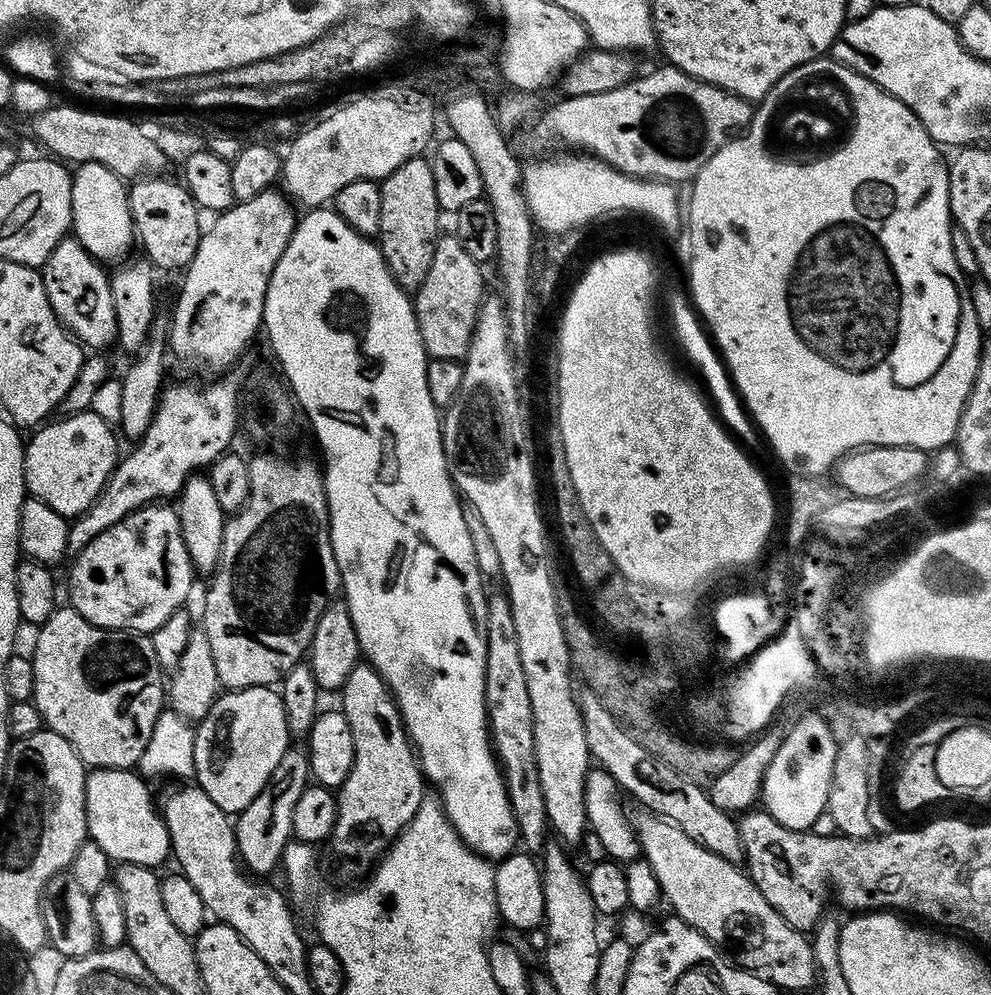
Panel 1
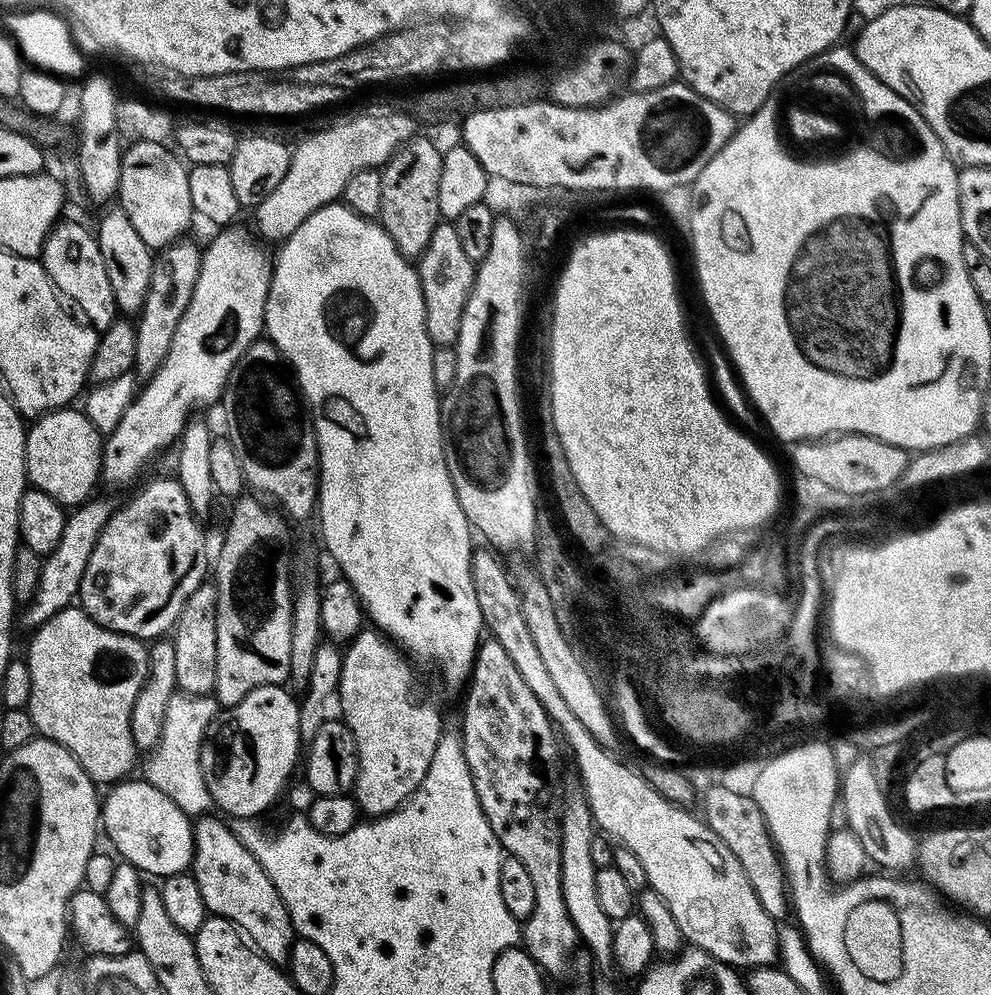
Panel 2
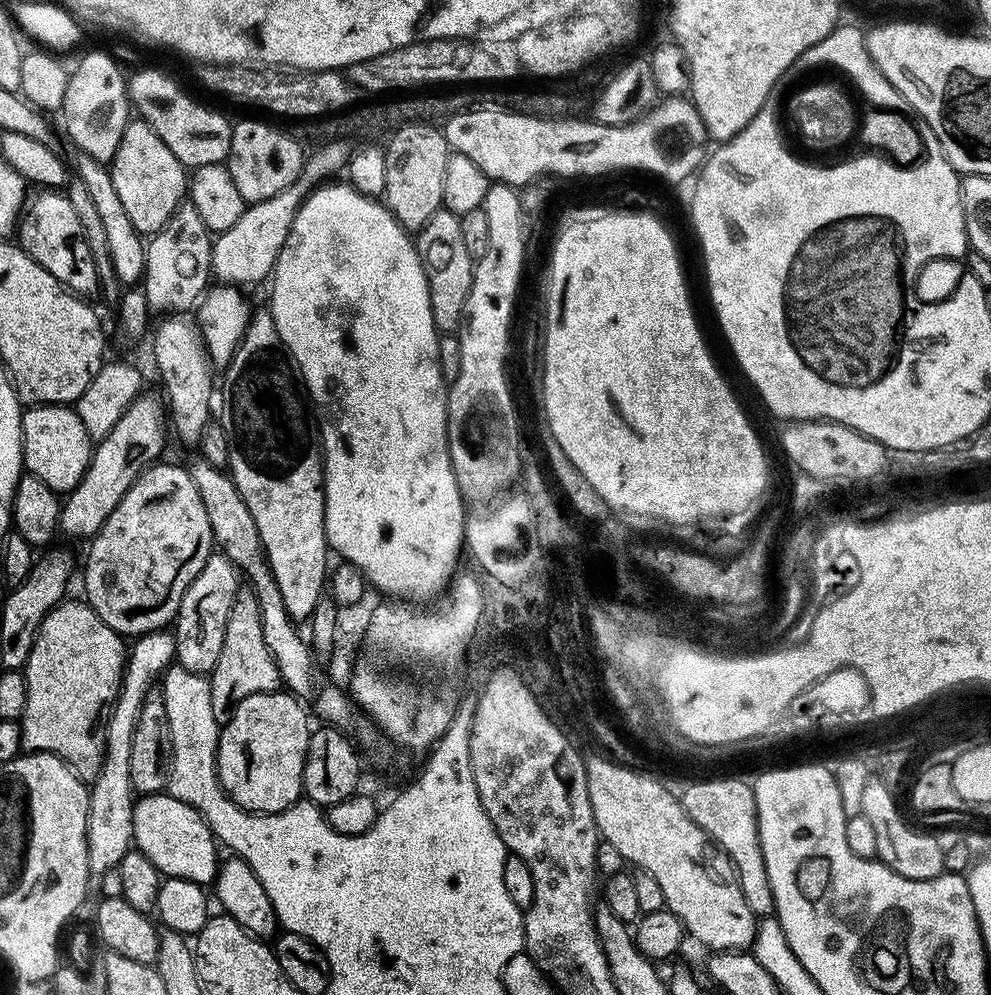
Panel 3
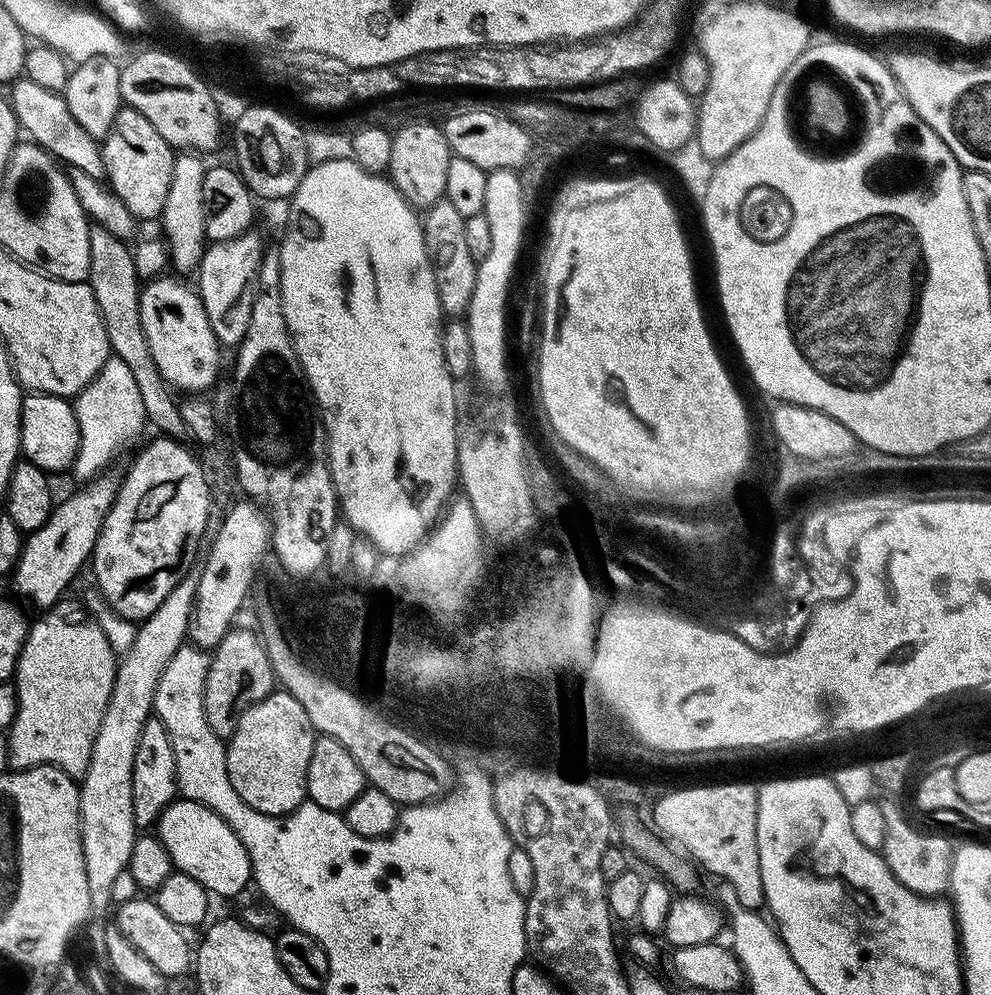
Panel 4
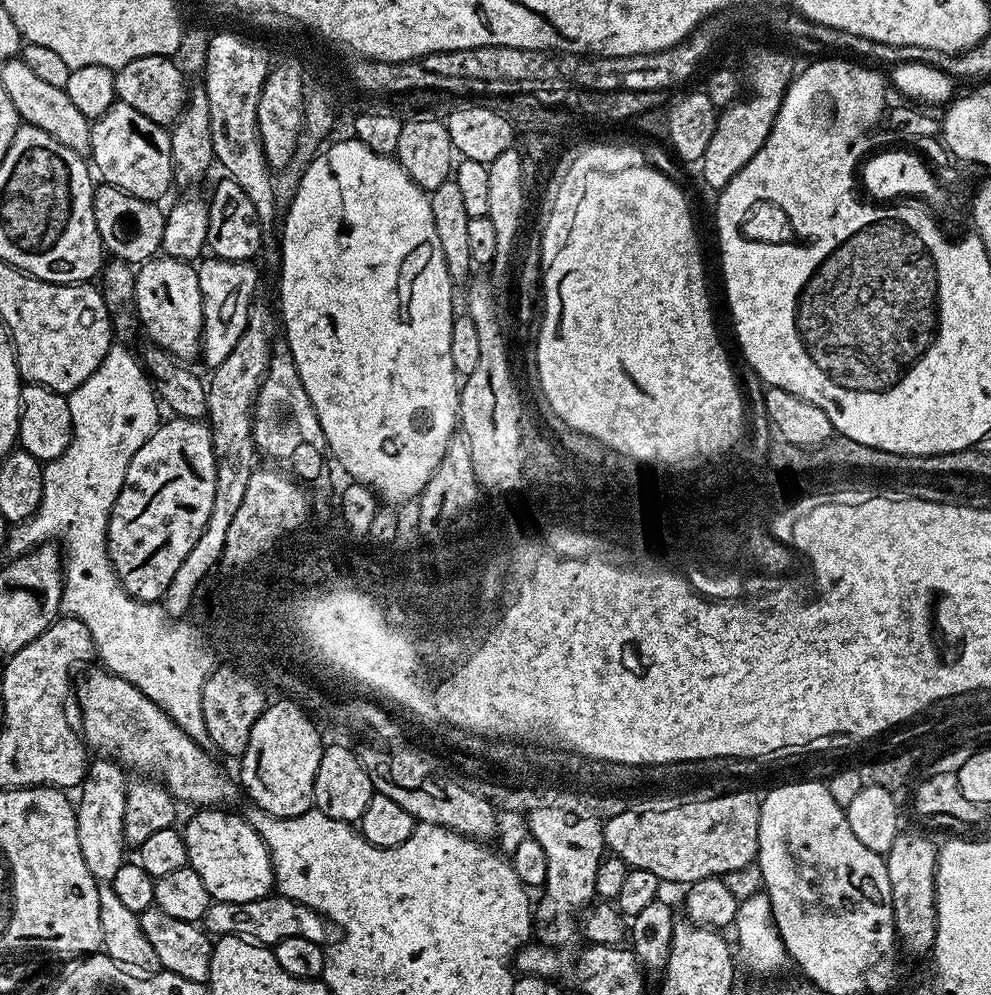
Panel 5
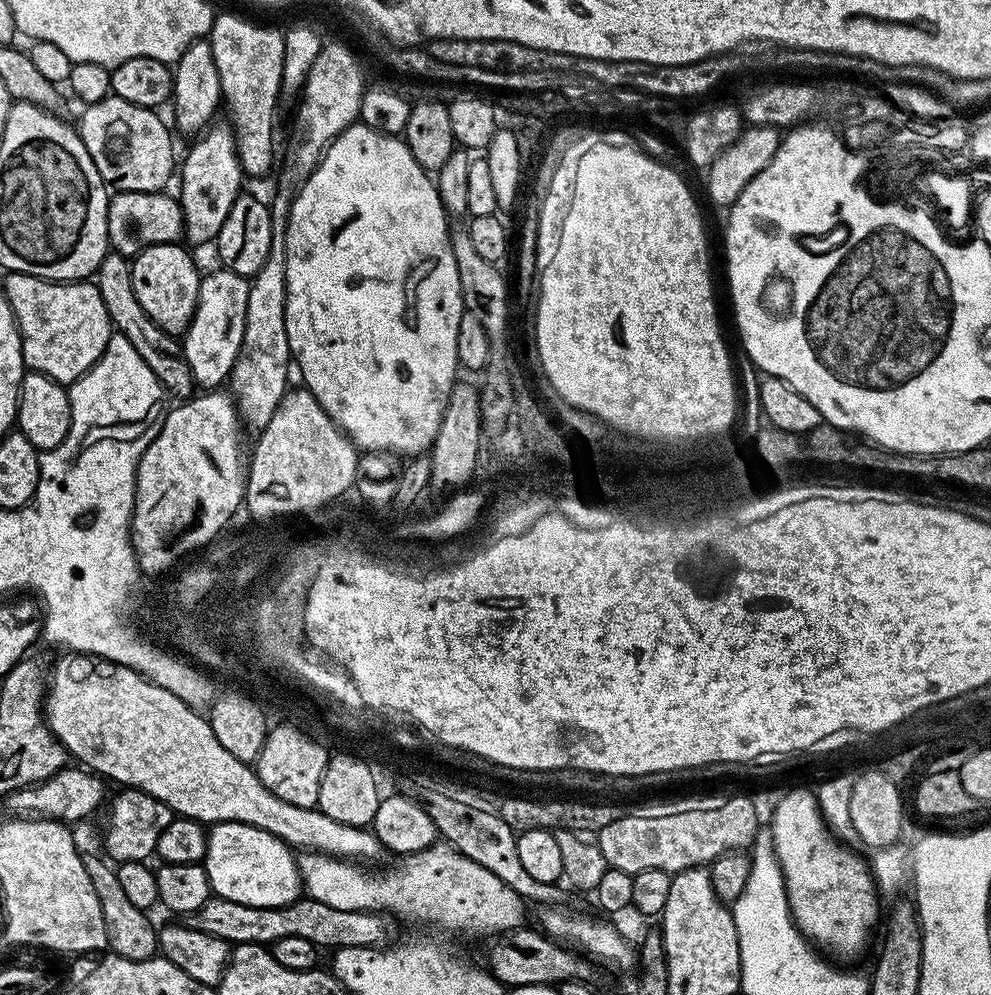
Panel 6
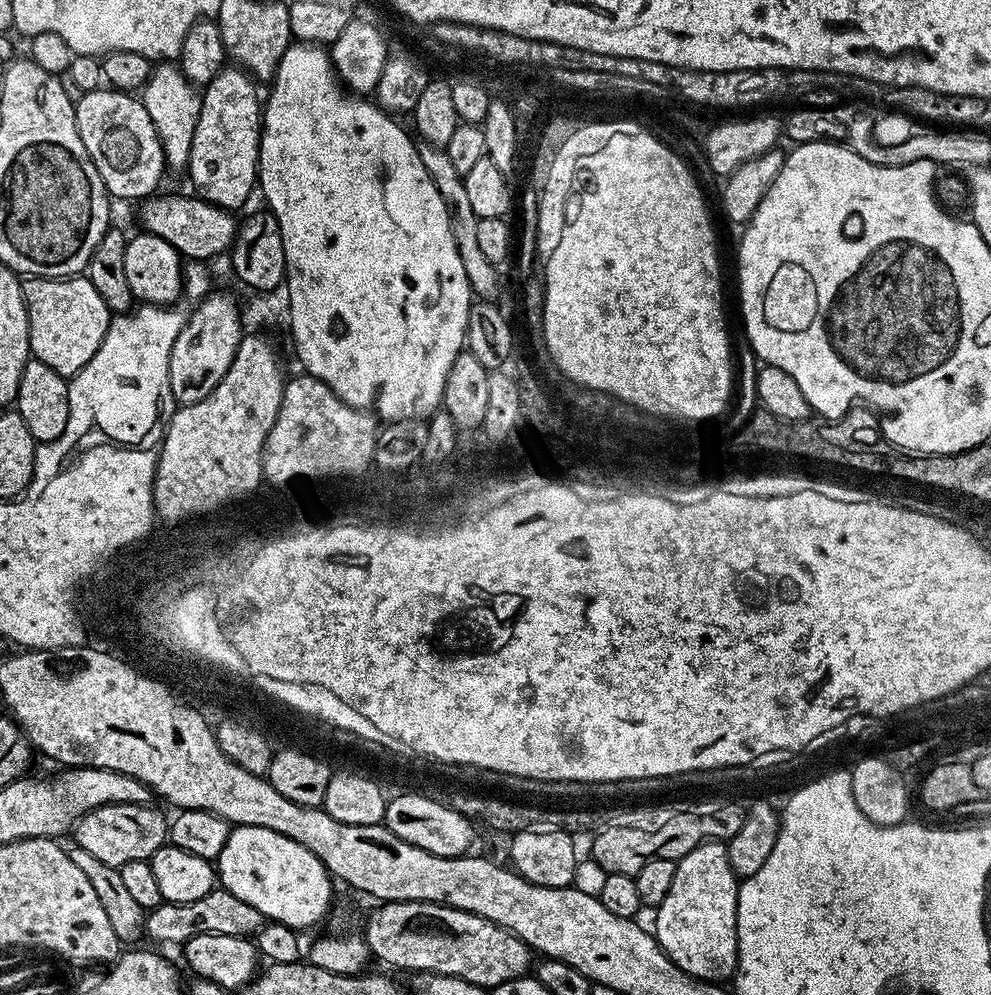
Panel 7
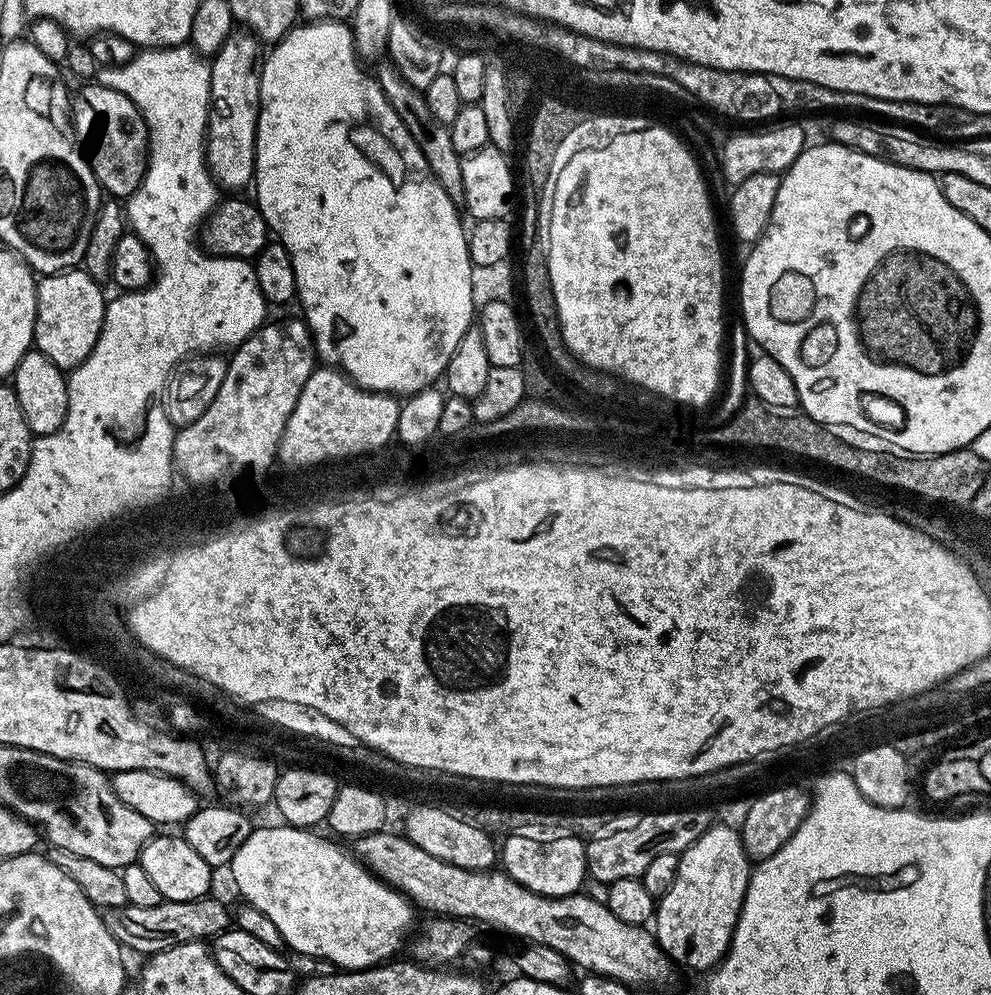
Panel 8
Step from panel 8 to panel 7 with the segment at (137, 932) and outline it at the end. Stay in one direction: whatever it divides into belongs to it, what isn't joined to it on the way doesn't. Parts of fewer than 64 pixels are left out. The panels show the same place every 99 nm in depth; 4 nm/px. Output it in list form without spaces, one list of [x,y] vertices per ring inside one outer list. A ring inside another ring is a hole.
[[[219,886],[213,888],[206,898],[198,898],[198,902],[182,902],[181,904],[162,903],[151,909],[144,917],[144,931],[147,939],[156,944],[176,944],[182,946],[190,938],[198,934],[234,934],[235,936],[255,937],[256,933],[264,927],[266,917],[250,902],[242,902],[234,898]]]

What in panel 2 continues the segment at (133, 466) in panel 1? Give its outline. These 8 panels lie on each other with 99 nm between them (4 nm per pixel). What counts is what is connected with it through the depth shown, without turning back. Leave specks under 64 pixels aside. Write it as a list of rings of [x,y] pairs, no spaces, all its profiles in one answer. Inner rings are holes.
[[[89,498],[83,504],[73,507],[67,513],[68,521],[62,526],[62,538],[58,546],[49,556],[43,557],[44,565],[38,578],[38,586],[32,599],[23,605],[18,620],[28,627],[28,630],[41,628],[47,620],[54,618],[64,608],[73,607],[74,601],[80,594],[82,574],[86,574],[86,562],[90,562],[90,554],[100,537],[100,531],[110,522],[114,504],[108,500]]]

